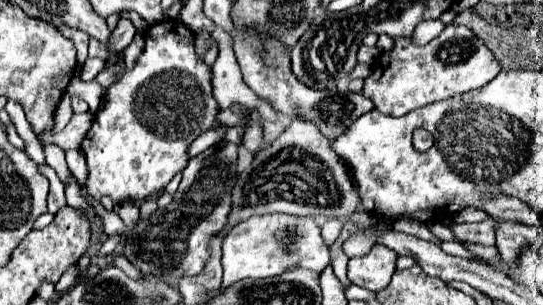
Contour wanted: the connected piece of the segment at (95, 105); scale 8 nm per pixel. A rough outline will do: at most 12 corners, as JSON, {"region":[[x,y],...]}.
{"region":[[74,78],[67,87],[70,96],[76,88],[80,97],[96,114],[104,100],[104,88],[98,82]]}

